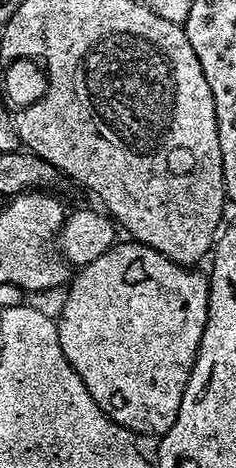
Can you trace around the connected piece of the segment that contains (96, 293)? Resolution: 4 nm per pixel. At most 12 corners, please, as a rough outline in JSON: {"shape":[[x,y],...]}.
{"shape":[[117,242],[72,277],[59,346],[107,416],[160,438],[209,277]]}

